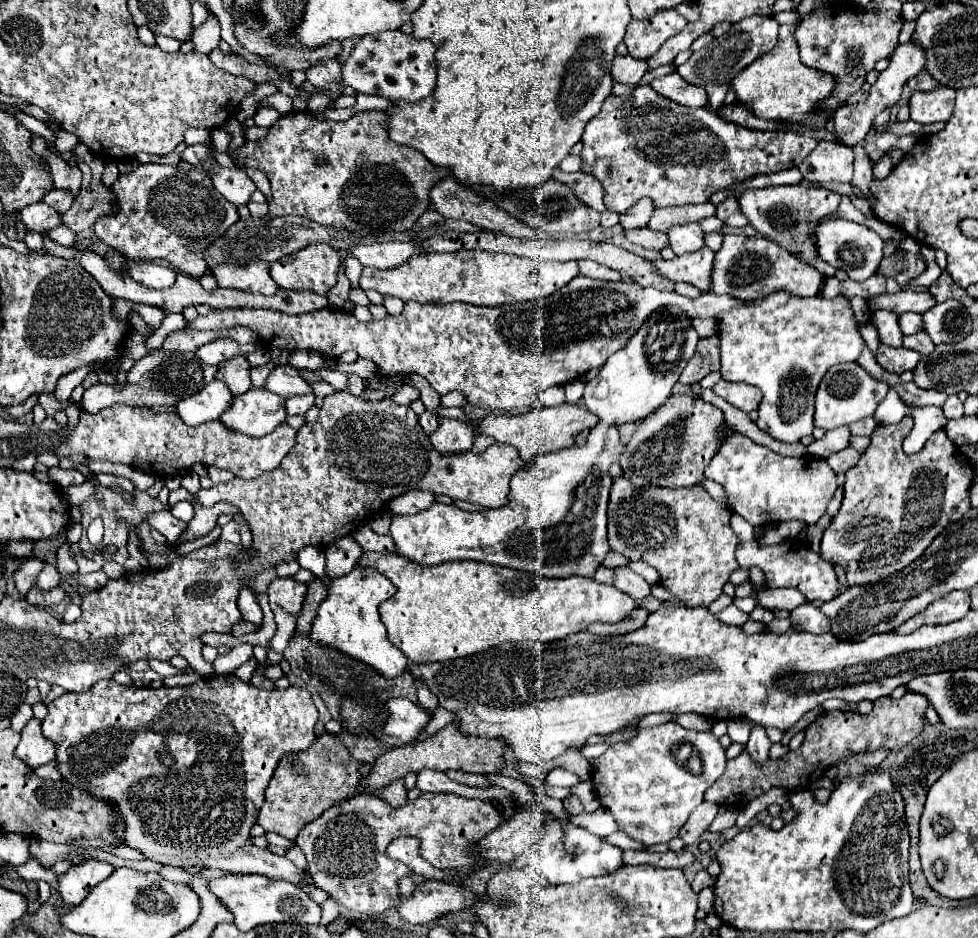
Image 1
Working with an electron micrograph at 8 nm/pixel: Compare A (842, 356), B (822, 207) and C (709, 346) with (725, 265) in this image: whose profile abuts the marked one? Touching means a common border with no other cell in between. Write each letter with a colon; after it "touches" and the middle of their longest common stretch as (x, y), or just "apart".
A: touches (786, 290)
B: touches (783, 248)
C: apart

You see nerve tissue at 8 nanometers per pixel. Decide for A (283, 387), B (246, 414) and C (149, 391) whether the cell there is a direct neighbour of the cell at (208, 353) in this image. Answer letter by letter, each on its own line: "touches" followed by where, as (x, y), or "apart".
A: apart
B: apart
C: touches (202, 361)

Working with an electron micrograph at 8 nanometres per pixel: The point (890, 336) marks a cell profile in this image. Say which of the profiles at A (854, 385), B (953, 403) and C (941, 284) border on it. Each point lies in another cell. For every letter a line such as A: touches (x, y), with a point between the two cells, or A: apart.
A: apart
B: apart
C: apart

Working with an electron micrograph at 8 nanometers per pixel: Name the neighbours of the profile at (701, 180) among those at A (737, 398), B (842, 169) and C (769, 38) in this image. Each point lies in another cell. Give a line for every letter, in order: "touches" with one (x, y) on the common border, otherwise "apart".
A: apart
B: touches (809, 154)
C: touches (711, 108)

